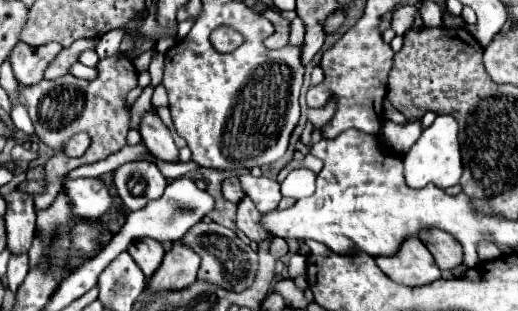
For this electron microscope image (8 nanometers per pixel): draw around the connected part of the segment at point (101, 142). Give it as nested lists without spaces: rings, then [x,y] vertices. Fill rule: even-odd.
[[[112,54],[96,64],[98,76],[94,80],[82,80],[66,74],[58,80],[42,80],[34,86],[18,86],[18,102],[28,110],[34,124],[36,136],[54,150],[54,156],[44,164],[46,188],[40,196],[34,196],[34,208],[46,210],[56,200],[64,176],[82,164],[94,164],[118,152],[126,144],[126,132],[130,124],[130,112],[124,108],[126,94],[138,86],[138,72],[126,54]],[[76,132],[86,132],[90,136],[90,148],[80,158],[68,158],[62,152],[64,142]]]

